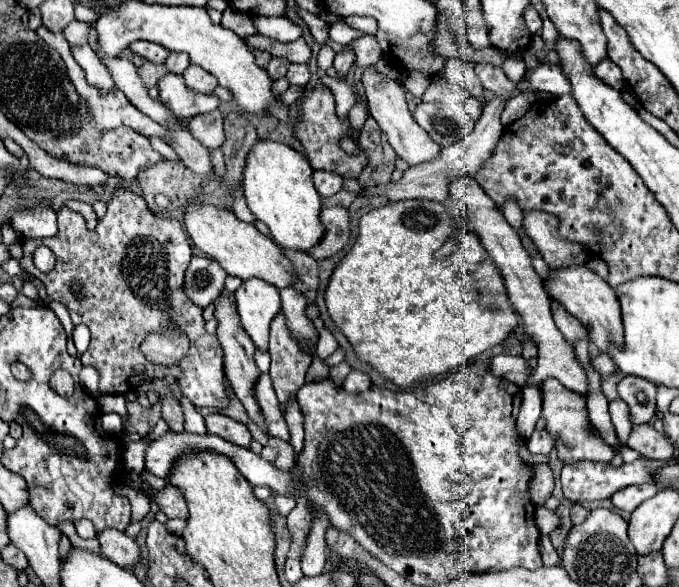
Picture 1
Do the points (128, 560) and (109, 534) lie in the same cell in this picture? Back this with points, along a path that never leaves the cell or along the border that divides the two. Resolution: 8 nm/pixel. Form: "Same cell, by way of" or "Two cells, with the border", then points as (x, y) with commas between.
Same cell, by way of (132, 551)

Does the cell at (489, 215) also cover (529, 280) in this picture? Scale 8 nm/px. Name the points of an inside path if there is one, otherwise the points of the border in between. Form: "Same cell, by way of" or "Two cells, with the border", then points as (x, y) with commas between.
Same cell, by way of (509, 238), (526, 274)

